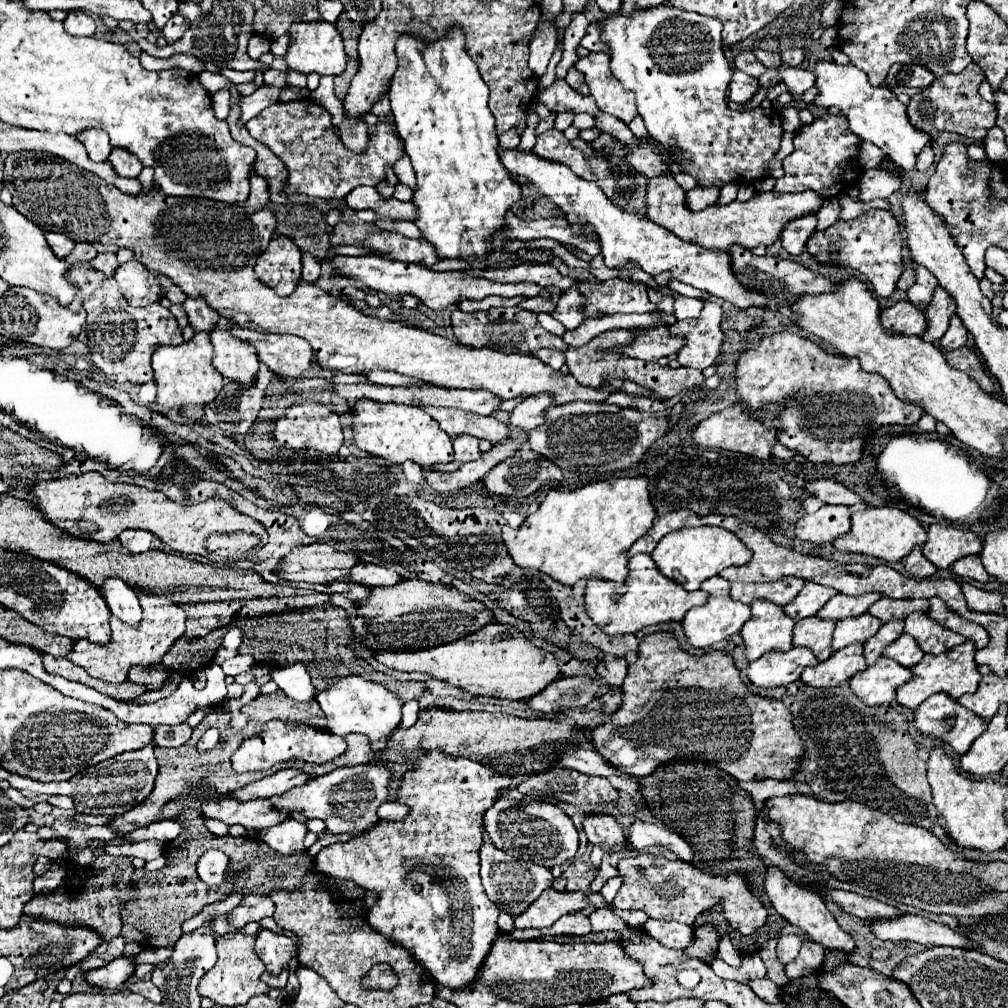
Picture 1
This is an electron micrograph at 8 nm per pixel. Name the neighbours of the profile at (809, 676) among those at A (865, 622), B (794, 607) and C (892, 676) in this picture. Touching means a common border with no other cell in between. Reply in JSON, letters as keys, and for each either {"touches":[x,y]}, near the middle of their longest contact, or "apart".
{"A":{"touches":[848,646]},"B":"apart","C":{"touches":[859,671]}}

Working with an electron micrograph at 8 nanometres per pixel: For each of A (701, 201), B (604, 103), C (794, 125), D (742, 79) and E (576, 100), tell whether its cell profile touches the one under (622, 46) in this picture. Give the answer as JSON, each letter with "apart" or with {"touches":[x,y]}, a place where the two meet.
{"A":{"touches":[707,187]},"B":{"touches":[620,84]},"C":{"touches":[781,121]},"D":{"touches":[728,87]},"E":"apart"}

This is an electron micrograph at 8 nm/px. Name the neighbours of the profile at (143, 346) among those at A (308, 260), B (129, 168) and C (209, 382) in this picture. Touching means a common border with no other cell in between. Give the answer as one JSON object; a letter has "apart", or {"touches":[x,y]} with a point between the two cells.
{"A":"apart","B":"apart","C":{"touches":[154,351]}}

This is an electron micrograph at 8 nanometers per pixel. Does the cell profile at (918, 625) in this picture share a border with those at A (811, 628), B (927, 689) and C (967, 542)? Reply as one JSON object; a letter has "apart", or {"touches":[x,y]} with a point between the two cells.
{"A":"apart","B":{"touches":[936,654]},"C":"apart"}

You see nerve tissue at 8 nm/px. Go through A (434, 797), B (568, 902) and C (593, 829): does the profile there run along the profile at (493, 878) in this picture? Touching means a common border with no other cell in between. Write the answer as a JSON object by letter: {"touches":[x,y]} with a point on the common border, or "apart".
{"A":{"touches":[491,900]},"B":{"touches":[533,902]},"C":"apart"}

